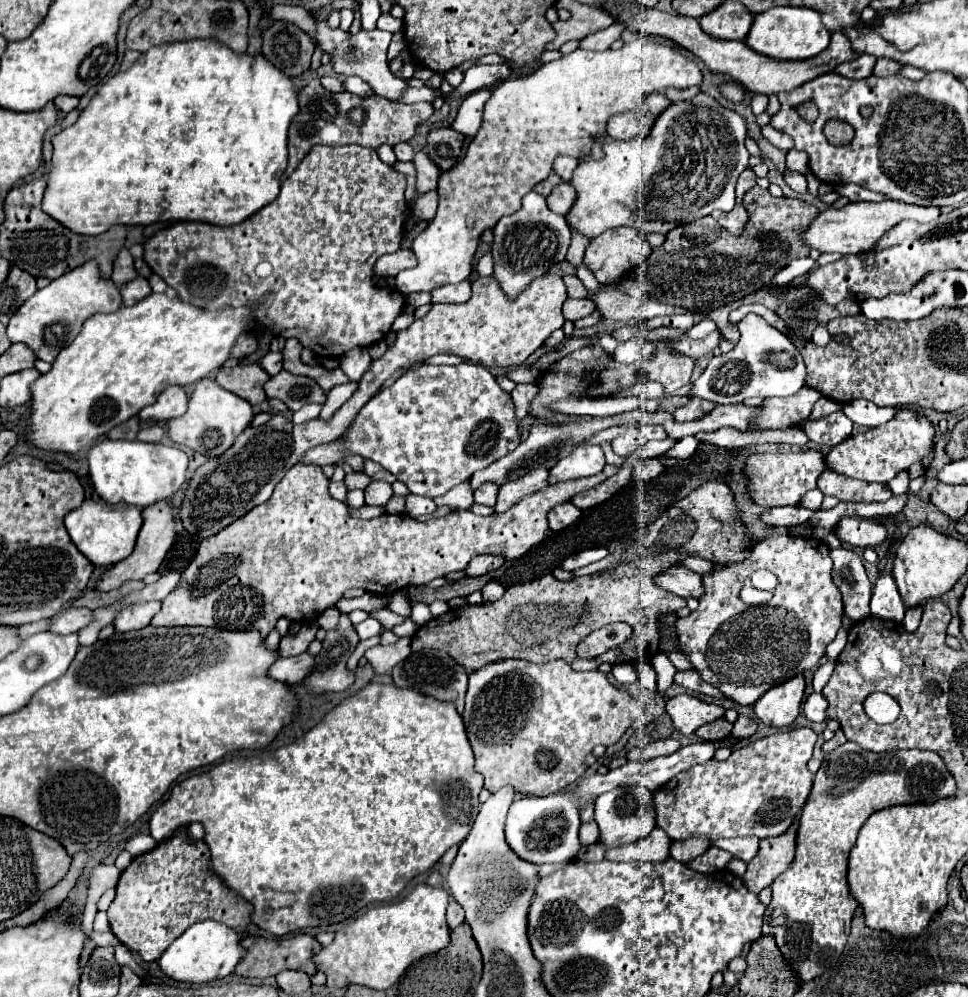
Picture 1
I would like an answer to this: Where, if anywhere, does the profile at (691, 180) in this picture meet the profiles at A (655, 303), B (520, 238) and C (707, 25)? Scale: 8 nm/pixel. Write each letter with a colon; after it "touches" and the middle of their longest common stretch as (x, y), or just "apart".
A: touches (687, 223)
B: touches (567, 222)
C: apart

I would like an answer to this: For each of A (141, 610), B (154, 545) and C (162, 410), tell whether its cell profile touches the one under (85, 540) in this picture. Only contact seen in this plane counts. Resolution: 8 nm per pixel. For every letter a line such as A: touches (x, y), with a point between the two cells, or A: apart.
A: apart
B: touches (135, 542)
C: apart

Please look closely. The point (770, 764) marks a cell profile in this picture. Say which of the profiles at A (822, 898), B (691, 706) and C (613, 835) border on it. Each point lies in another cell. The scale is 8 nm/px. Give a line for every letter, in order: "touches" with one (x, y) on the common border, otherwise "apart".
A: touches (807, 798)
B: apart
C: touches (654, 808)

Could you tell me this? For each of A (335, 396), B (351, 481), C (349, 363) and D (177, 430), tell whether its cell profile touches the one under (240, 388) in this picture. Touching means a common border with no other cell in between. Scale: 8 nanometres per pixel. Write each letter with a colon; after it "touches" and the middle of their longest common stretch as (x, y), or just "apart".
A: apart
B: apart
C: apart
D: touches (232, 392)

